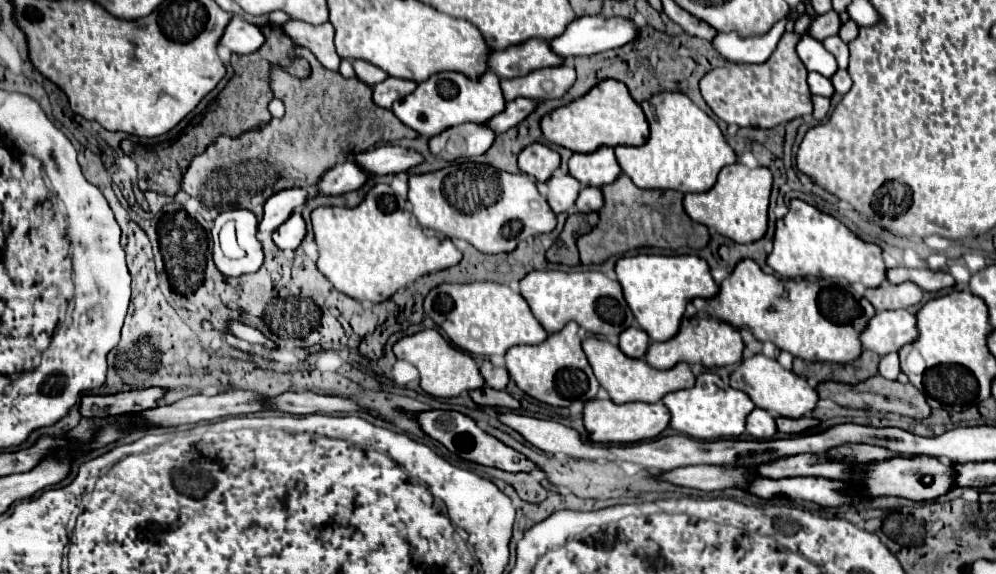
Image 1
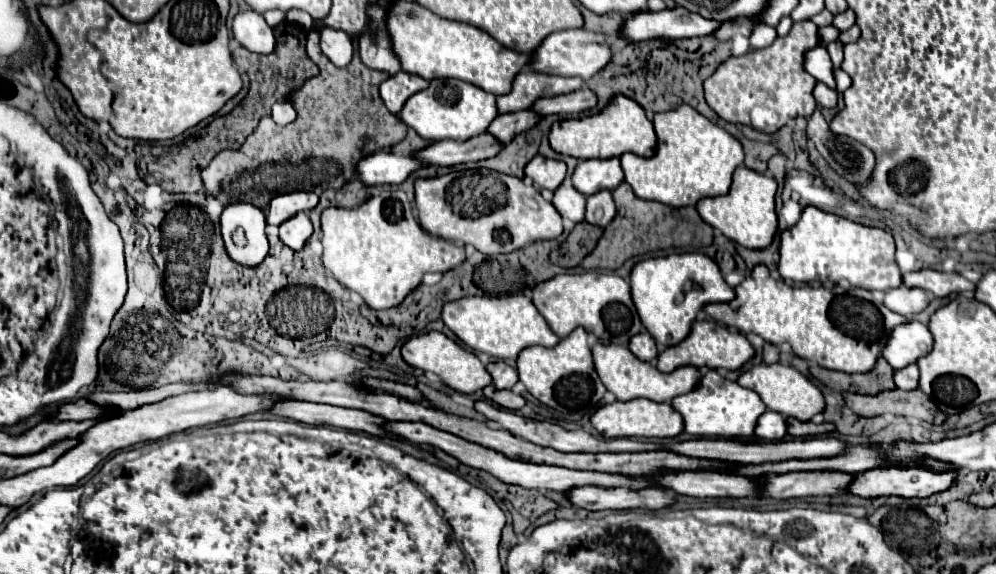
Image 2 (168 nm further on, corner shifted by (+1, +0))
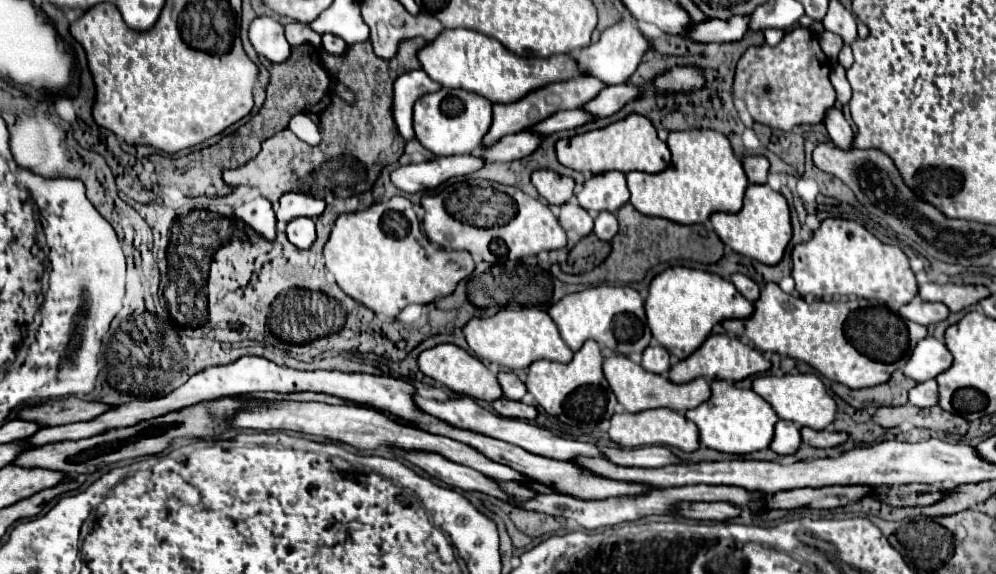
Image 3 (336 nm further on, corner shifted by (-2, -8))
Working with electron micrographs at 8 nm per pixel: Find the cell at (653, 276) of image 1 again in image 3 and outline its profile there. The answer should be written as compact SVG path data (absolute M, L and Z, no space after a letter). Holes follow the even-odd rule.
M669 267L651 281L645 311L657 343L663 345L677 361L681 361L699 349L717 323L723 323L725 319L751 317L753 303L741 297L735 285L719 275L687 267Z

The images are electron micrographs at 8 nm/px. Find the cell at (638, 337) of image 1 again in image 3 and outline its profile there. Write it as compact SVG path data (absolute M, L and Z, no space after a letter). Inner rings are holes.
M649 345L643 353L643 363L641 363L647 371L663 375L669 371L671 367L671 355L667 349L663 349L661 345Z

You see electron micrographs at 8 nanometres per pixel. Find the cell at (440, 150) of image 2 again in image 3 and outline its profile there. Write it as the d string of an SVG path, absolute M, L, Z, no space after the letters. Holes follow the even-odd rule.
M521 131L521 133L515 133L515 135L503 137L499 143L495 143L489 149L483 149L481 157L487 163L501 163L501 161L521 159L521 157L527 157L529 153L533 153L541 145L541 141L543 139L541 139L539 133Z

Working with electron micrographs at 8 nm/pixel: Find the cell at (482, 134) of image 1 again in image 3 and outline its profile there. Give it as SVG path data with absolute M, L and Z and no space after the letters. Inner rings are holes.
M573 109L573 111L559 111L553 117L547 117L545 121L537 123L535 127L531 127L531 131L547 137L555 131L567 131L567 129L577 129L585 123L597 121L599 117L593 117L591 113L585 113L583 109Z

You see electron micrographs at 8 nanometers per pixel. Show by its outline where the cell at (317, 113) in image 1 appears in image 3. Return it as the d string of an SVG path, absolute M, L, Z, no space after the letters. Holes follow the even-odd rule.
M425 37L405 39L401 41L397 55L389 61L377 55L373 59L373 47L369 39L351 45L349 53L345 55L329 55L321 51L323 67L333 73L333 79L355 91L355 105L347 105L335 93L328 93L320 103L308 105L305 110L308 117L319 125L319 114L331 103L321 113L321 143L317 147L299 141L291 131L279 131L263 141L261 153L253 161L245 163L239 169L225 171L225 183L235 187L257 187L261 189L263 197L267 197L275 207L279 203L279 197L289 191L309 193L321 199L325 199L329 193L333 193L335 197L349 197L369 191L375 185L383 167L399 161L399 157L403 155L405 141L393 121L393 83L399 75L421 69L417 53L427 43L429 41ZM327 165L333 169L323 169Z

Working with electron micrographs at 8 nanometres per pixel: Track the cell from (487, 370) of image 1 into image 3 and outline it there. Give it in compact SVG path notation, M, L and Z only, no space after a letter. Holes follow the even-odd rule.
M499 373L499 385L503 389L503 397L507 399L521 401L521 397L527 393L525 389L525 383L515 375L515 373Z

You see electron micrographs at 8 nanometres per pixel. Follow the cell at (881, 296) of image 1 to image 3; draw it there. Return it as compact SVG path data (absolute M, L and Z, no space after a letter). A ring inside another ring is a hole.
M915 297L911 303L903 305L899 309L899 313L903 317L907 317L909 321L915 321L921 325L935 325L935 323L947 319L949 309L941 303L927 303L927 301L921 301L919 297Z

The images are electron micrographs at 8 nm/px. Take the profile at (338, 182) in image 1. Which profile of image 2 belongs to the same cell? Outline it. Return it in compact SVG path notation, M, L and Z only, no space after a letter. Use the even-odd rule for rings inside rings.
M374 153L358 161L358 179L370 185L398 185L422 163L410 155L392 155L392 153Z

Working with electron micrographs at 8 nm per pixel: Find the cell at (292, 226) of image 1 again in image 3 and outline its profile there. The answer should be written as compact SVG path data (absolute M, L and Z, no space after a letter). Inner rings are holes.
M297 217L287 225L289 241L299 249L309 249L315 241L315 221L309 217Z

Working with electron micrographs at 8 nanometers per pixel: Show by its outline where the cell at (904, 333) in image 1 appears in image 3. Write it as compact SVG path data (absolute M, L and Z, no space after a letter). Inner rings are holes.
M925 337L917 343L911 359L905 365L905 375L923 383L935 379L953 363L953 355L947 345L935 337Z

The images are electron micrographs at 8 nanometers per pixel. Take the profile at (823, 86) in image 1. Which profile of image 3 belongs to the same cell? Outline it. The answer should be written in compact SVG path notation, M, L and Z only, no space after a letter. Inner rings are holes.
M829 109L827 111L827 117L825 117L825 127L829 131L829 137L833 139L833 143L839 147L839 149L853 149L853 129L849 127L849 123L845 121L843 113L839 109Z

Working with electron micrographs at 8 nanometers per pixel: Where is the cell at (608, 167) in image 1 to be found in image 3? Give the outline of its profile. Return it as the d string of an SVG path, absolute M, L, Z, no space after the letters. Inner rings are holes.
M617 171L593 175L585 181L583 191L577 195L577 201L591 215L601 211L617 213L617 209L629 201L625 175Z

